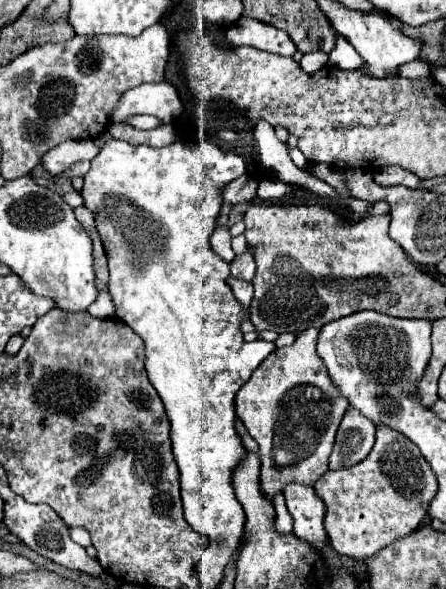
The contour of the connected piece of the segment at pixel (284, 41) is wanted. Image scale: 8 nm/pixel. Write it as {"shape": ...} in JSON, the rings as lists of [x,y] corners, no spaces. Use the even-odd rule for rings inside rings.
{"shape":[[[241,17],[239,21],[235,21],[235,25],[227,29],[227,41],[233,47],[247,45],[247,47],[255,47],[255,49],[269,51],[269,53],[283,55],[283,57],[293,57],[297,51],[295,43],[285,31],[269,23],[247,19],[247,17]]]}

